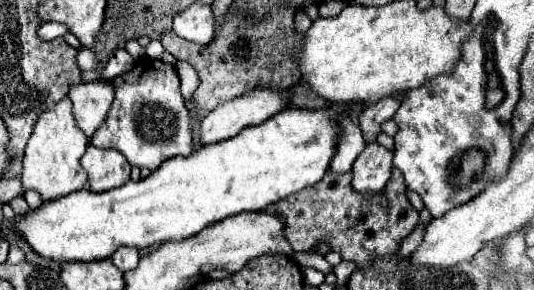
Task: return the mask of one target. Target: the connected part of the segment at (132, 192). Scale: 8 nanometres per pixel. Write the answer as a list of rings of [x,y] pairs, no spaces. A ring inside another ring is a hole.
[[[290,109],[282,111],[282,115],[274,115],[266,123],[248,127],[240,131],[236,137],[218,141],[214,145],[202,145],[188,157],[172,157],[146,179],[128,181],[116,191],[94,193],[90,189],[80,189],[56,201],[44,201],[38,209],[24,215],[16,225],[22,237],[30,243],[30,247],[58,263],[62,261],[94,261],[108,259],[118,247],[152,247],[162,241],[180,241],[196,235],[204,227],[222,221],[230,215],[238,215],[244,211],[262,211],[268,205],[302,191],[318,183],[330,167],[330,159],[338,141],[338,115],[342,109]]]

